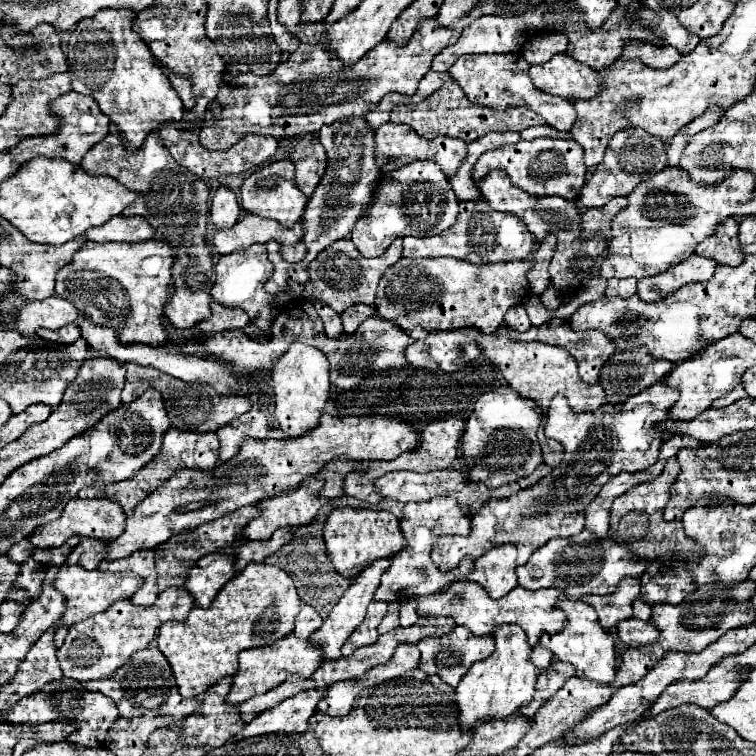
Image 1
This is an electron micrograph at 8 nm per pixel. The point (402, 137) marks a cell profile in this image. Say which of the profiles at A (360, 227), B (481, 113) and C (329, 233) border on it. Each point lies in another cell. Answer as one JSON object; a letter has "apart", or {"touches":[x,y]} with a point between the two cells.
{"A":{"touches":[418,159]},"B":{"touches":[428,138]},"C":{"touches":[373,153]}}

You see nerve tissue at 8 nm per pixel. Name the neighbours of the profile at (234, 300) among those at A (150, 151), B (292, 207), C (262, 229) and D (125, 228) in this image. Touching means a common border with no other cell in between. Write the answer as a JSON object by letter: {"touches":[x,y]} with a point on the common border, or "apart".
{"A":{"touches":[214,278]},"B":"apart","C":{"touches":[242,249]},"D":"apart"}

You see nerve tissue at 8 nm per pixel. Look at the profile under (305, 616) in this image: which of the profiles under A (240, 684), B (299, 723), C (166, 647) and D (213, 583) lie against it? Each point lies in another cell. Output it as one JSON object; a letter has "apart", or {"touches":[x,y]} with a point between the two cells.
{"A":{"touches":[299,636]},"B":"apart","C":{"touches":[296,617]},"D":"apart"}

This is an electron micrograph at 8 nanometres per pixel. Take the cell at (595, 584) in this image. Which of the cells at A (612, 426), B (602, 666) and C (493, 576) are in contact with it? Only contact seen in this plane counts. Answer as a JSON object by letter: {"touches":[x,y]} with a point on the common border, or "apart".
{"A":{"touches":[546,542]},"B":{"touches":[572,599]},"C":{"touches":[516,575]}}

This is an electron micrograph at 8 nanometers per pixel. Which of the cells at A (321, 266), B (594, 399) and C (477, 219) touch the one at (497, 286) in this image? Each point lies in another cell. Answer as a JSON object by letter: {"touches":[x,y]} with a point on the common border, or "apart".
{"A":{"touches":[376,288]},"B":{"touches":[488,331]},"C":{"touches":[464,260]}}

